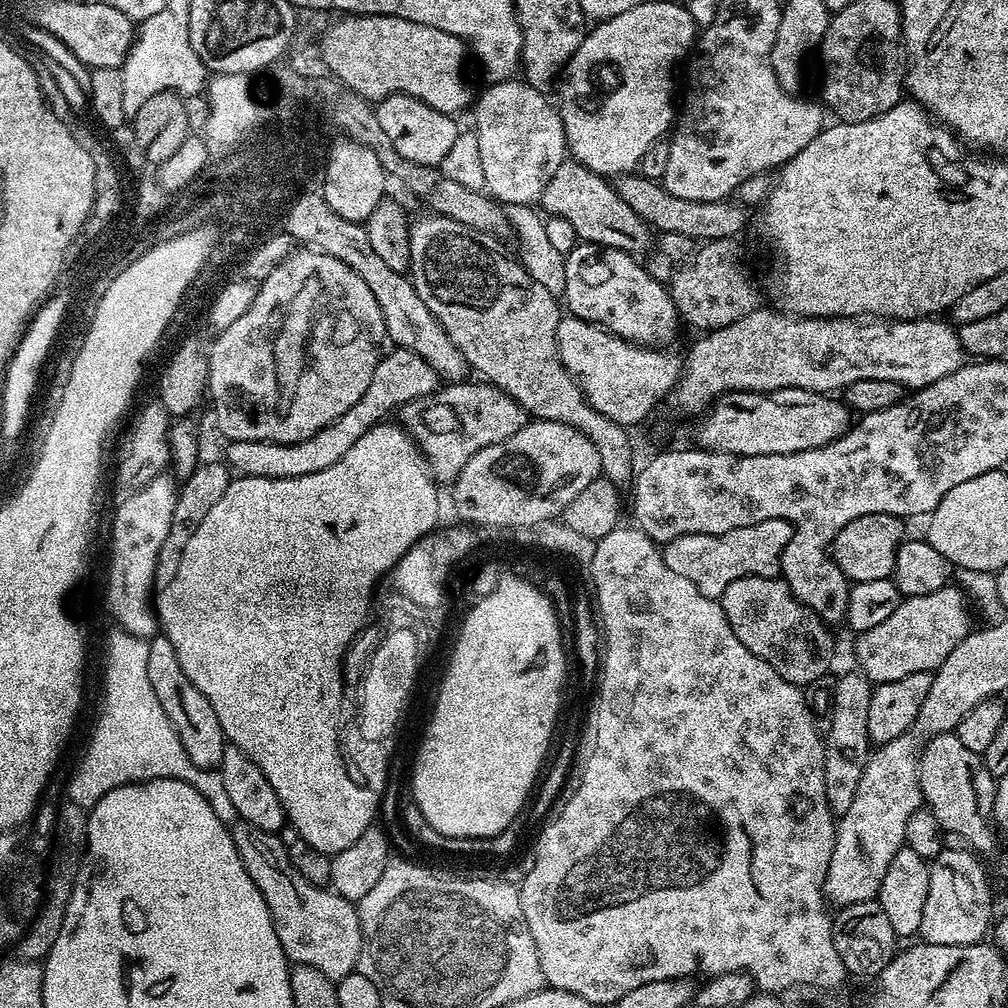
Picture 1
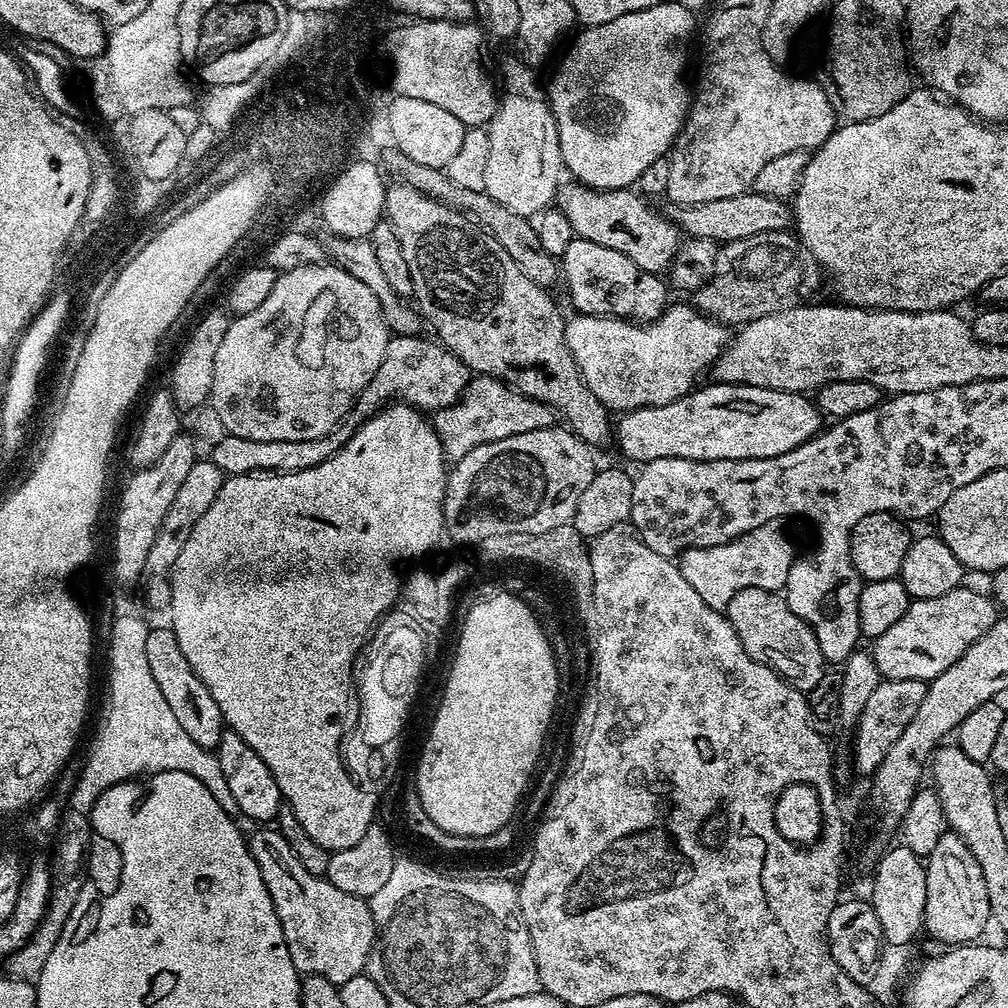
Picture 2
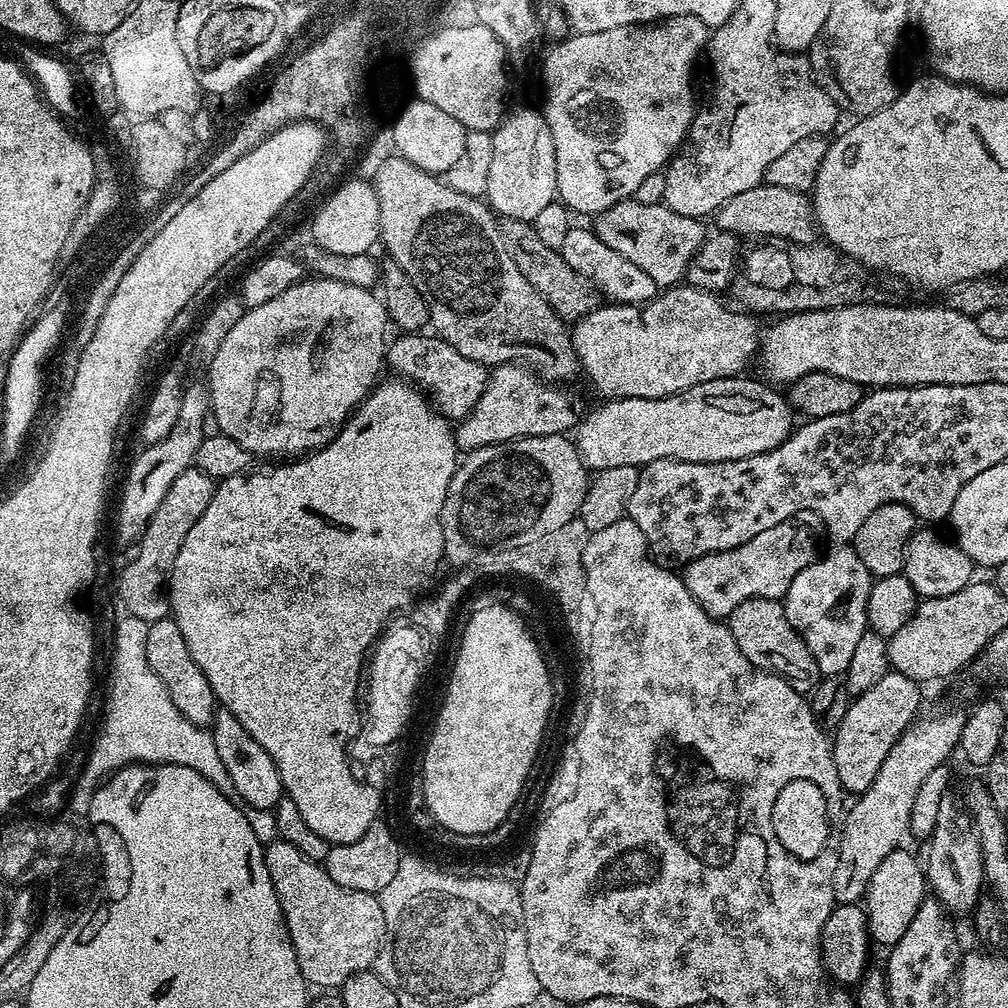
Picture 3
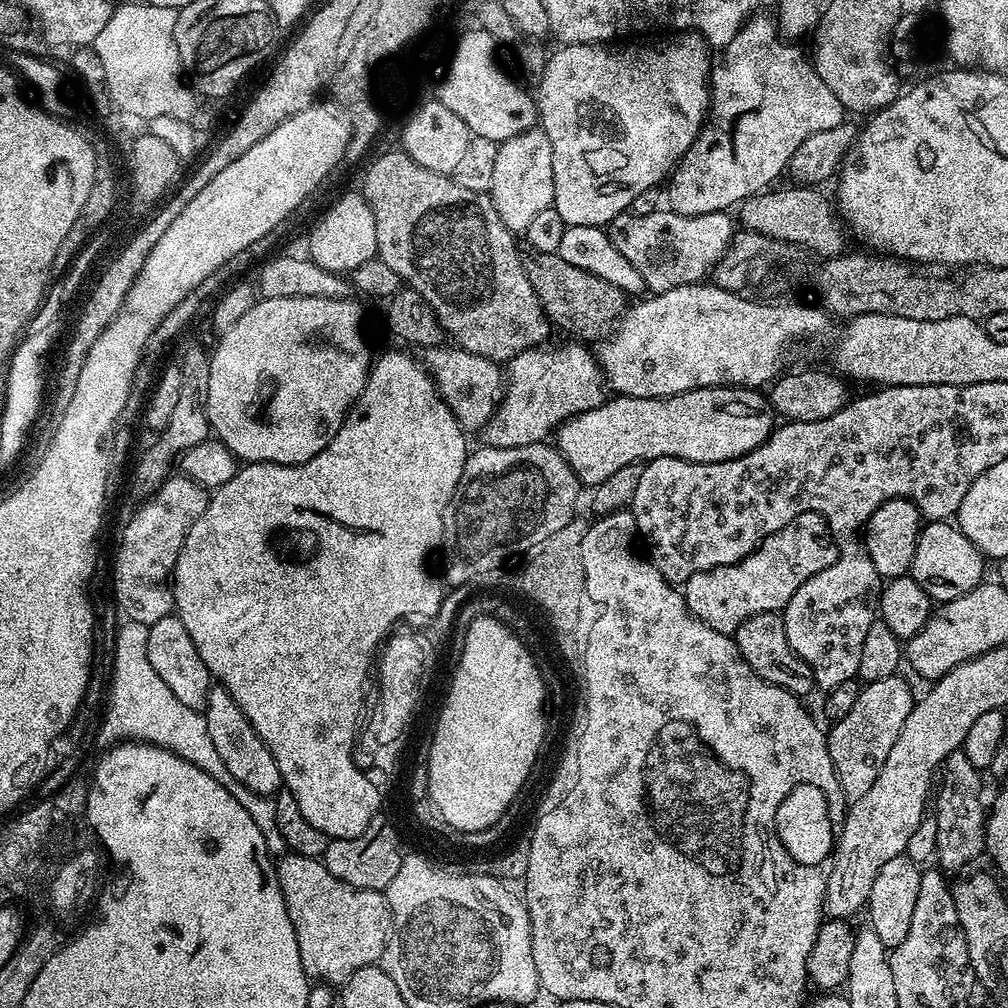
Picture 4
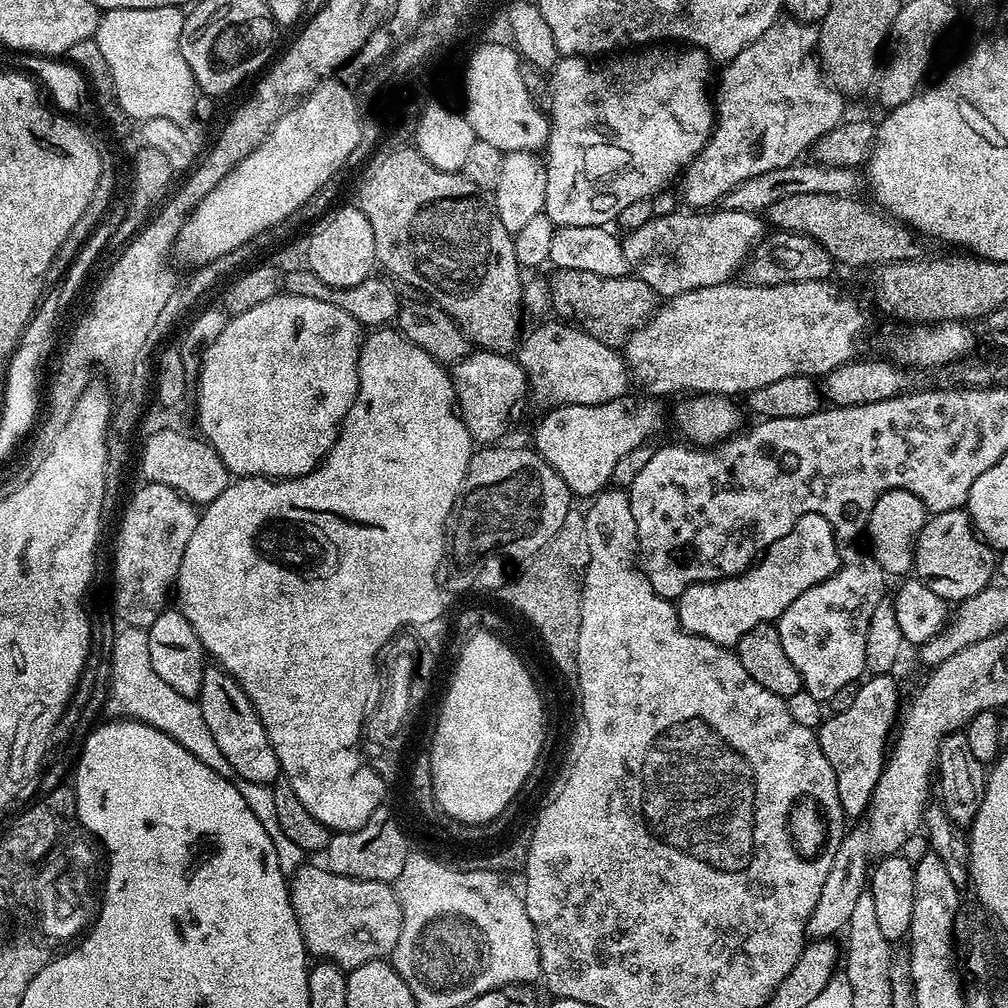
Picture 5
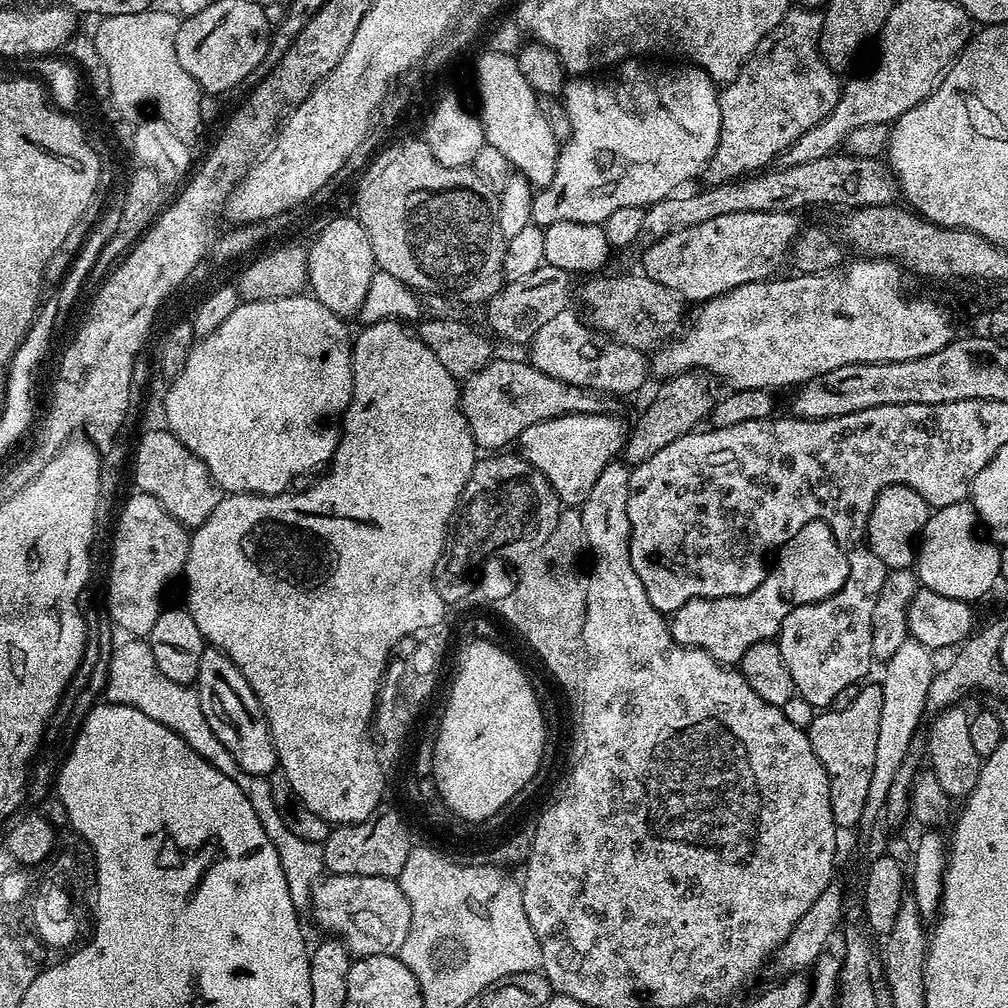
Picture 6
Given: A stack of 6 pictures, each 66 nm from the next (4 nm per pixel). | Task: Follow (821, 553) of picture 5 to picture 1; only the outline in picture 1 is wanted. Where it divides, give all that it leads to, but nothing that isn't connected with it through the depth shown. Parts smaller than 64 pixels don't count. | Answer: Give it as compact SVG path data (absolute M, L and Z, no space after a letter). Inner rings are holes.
M770 518L754 526L742 526L726 534L682 534L663 545L664 561L674 574L682 574L686 582L694 582L698 590L707 596L718 598L734 582L743 576L781 575L780 559L792 537L792 526L784 520Z

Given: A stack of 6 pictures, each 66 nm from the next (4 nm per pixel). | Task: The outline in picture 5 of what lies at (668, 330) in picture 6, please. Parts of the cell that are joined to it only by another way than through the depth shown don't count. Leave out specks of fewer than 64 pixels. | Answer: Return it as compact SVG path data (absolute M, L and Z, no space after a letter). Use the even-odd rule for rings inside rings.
M557 268L551 274L553 276L550 276L548 280L548 299L551 311L553 313L556 311L561 321L575 324L586 334L598 338L598 342L614 349L627 344L632 333L648 323L658 307L656 291L646 286L646 282L639 280L635 274L606 278L602 274L594 274L594 270L582 270L581 268Z

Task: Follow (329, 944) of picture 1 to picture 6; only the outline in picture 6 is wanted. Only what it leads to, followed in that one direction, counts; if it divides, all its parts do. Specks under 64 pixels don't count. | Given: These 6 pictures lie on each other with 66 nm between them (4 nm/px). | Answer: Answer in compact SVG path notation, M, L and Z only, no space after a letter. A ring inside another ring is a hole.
M327 875L315 885L310 893L310 912L313 912L314 918L320 927L330 931L327 933L343 939L349 952L356 958L372 957L374 954L397 955L402 948L403 942L406 942L406 934L410 934L410 902L406 898L406 894L402 892L399 881L395 877L382 875Z

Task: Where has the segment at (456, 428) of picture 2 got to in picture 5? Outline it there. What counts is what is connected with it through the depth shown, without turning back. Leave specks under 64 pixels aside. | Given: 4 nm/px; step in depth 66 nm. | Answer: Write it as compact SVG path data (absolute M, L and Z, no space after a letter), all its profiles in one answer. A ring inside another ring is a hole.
M540 324L519 341L514 358L528 376L528 387L548 406L581 404L598 406L629 395L628 365L617 349L598 342L575 324ZM528 336L528 337L527 337Z

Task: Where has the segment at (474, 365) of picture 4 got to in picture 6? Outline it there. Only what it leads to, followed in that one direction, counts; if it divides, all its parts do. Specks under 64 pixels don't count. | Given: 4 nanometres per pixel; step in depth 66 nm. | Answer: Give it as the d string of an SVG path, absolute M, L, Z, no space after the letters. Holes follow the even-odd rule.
M493 358L473 376L463 381L460 389L460 408L472 428L477 449L504 450L507 444L515 445L526 426L566 414L596 414L613 411L613 397L607 392L579 388L562 383L550 374L542 374L531 364L520 360Z

